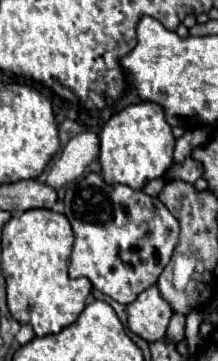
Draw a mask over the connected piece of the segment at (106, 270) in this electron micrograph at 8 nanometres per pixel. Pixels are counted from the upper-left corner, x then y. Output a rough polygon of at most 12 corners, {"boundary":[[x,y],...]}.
{"boundary":[[87,173],[67,189],[71,279],[123,305],[157,283],[179,221]]}

